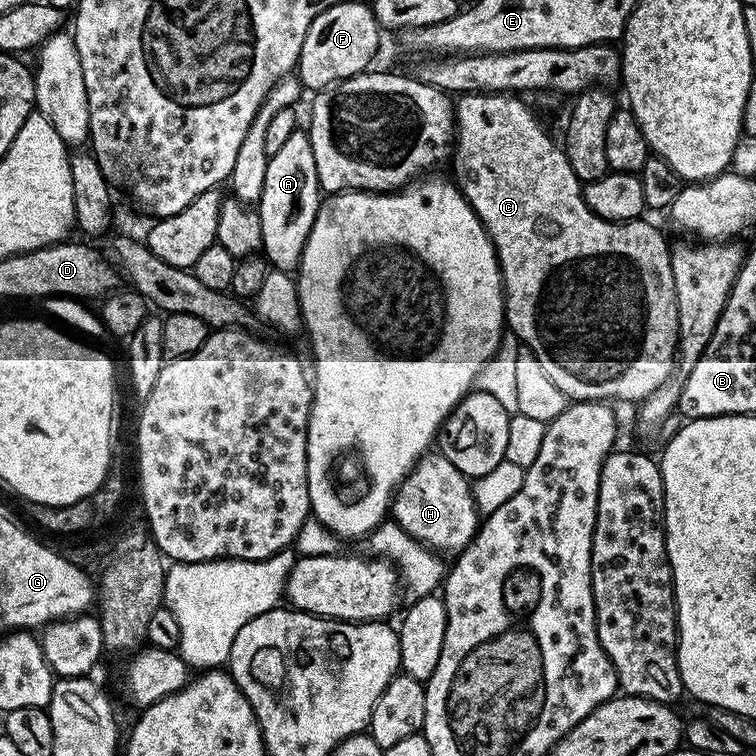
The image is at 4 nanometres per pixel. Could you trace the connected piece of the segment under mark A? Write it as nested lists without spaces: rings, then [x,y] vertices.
[[[298,130],[286,138],[278,154],[268,157],[266,182],[258,201],[262,222],[262,255],[273,269],[289,274],[299,269],[302,250],[321,203],[322,189],[314,166],[314,150],[307,131]]]

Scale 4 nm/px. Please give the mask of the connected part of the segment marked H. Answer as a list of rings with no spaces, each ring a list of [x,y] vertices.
[[[438,450],[423,453],[407,469],[404,481],[391,493],[390,516],[399,528],[406,530],[406,534],[437,554],[463,552],[464,547],[476,537],[476,530],[482,523],[469,477],[463,476],[458,466]]]

